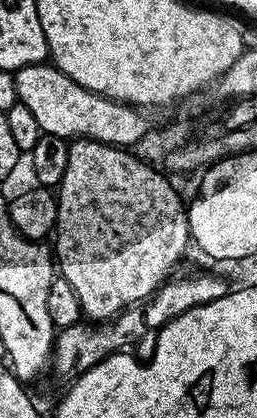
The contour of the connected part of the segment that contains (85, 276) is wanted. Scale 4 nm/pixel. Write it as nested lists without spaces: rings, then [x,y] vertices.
[[[74,139],[69,144],[67,170],[63,170],[63,178],[55,192],[57,201],[57,223],[55,227],[57,252],[55,248],[55,260],[59,265],[59,276],[60,279],[71,282],[71,290],[75,290],[75,295],[79,298],[82,313],[93,322],[112,321],[113,317],[118,316],[124,308],[130,308],[133,304],[139,304],[146,300],[155,289],[161,287],[174,275],[173,267],[184,258],[185,251],[191,248],[189,214],[186,201],[184,199],[181,201],[182,193],[173,188],[170,177],[160,167],[158,167],[159,169],[152,168],[151,165],[144,164],[139,157],[132,156],[131,153],[132,151],[116,148],[114,144],[104,144],[98,140]]]

